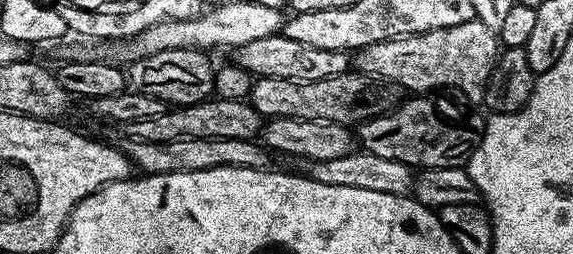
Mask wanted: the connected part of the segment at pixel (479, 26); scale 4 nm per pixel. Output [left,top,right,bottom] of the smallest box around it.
[355,19,498,104]

